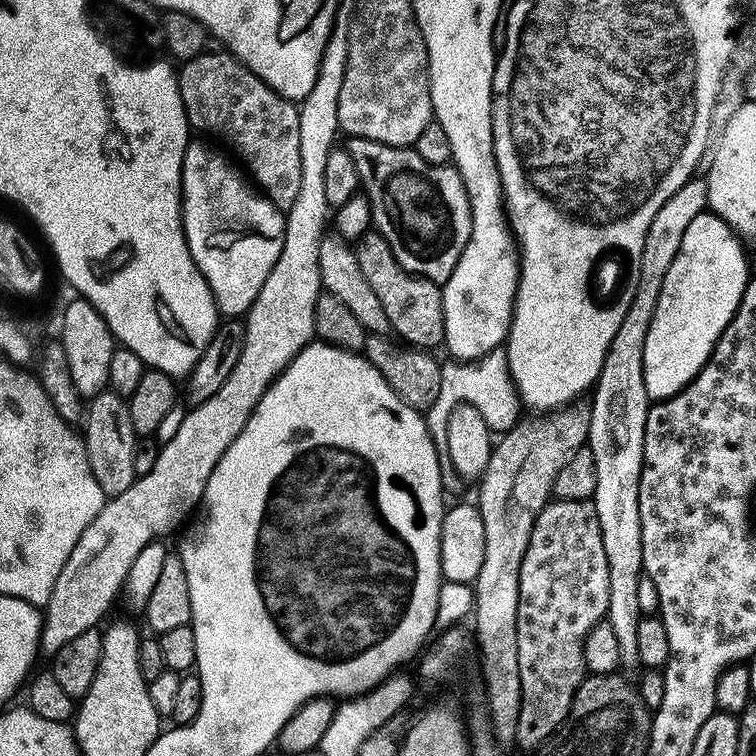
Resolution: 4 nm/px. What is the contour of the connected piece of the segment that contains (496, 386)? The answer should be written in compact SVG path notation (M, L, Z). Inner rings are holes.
M503 351L487 352L477 360L458 360L448 362L440 369L442 386L438 390L438 398L426 409L428 433L434 442L436 451L446 453L446 422L450 422L450 414L459 404L469 404L486 418L486 426L493 433L503 434L516 425L518 419L518 400L514 395L514 385L508 375L508 358Z

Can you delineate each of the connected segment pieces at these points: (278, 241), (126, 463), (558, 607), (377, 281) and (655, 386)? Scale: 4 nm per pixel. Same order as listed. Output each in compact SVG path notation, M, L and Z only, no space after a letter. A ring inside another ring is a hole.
M189 143L180 179L184 237L192 261L206 278L224 318L240 318L247 313L262 290L262 282L266 282L266 274L274 270L284 241L285 213L241 176L206 145Z
M105 390L87 401L82 421L82 439L84 449L90 462L90 470L94 474L98 486L102 486L105 497L111 498L122 494L122 490L130 490L136 481L136 443L138 437L134 430L134 422L130 422L128 401L117 392Z
M553 499L544 505L530 530L530 546L526 546L526 558L522 558L522 574L518 578L518 675L522 677L522 704L515 713L515 743L524 748L535 750L560 727L568 716L574 702L574 694L586 675L584 667L584 643L586 634L593 626L601 623L608 615L610 606L610 566L606 562L606 546L602 546L602 526L598 522L598 510L591 500Z
M369 230L358 241L356 257L358 258L358 266L362 266L362 274L366 277L366 282L370 282L374 294L378 294L378 302L382 302L382 310L386 310L386 318L390 318L393 333L401 341L417 348L436 350L437 347L439 349L444 342L444 294L441 285L430 282L421 276L416 276L413 272L407 272L394 258L386 238L382 238L379 232L375 230Z
M711 210L700 212L698 218L694 218L694 222L686 226L686 234L682 234L682 246L666 274L654 318L646 330L644 381L649 401L669 400L697 376L710 358L718 338L731 322L732 315L738 310L750 275L748 260L744 257L744 248L740 244L743 244L741 237L733 232L732 227L721 216L714 215Z

